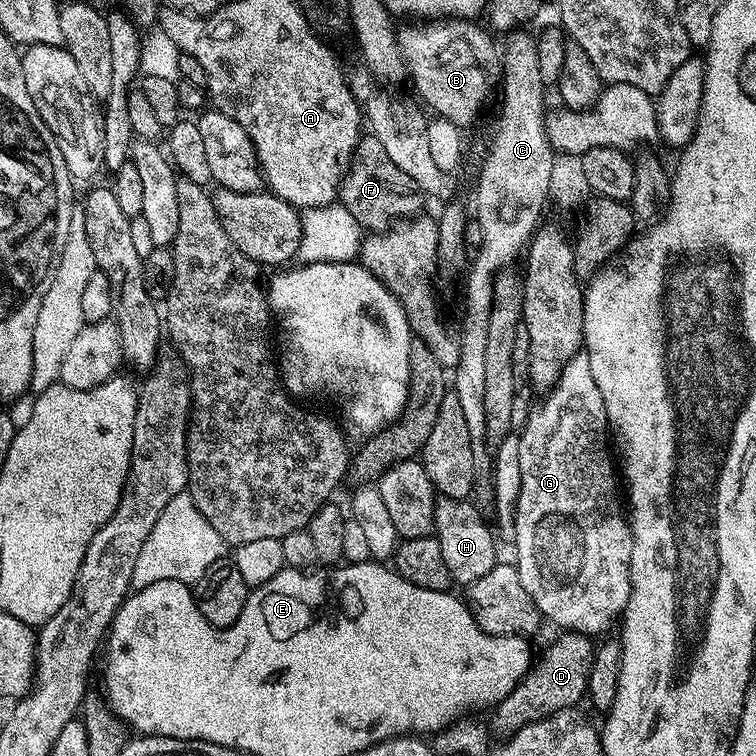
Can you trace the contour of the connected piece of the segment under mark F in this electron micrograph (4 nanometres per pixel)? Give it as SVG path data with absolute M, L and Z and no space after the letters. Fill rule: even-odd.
M368 134L356 146L354 159L340 182L338 200L346 210L350 210L350 214L354 214L361 228L374 233L385 231L399 221L415 217L421 211L422 193L416 188L414 181L390 160L378 138Z

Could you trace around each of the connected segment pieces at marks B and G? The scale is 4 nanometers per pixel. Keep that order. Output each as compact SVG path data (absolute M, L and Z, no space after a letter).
M428 18L423 22L408 22L408 24L399 29L396 34L396 41L398 42L398 46L400 47L400 53L404 55L404 64L408 67L408 76L410 77L410 84L412 80L412 84L416 87L416 92L421 96L422 99L425 100L426 103L429 104L430 107L433 108L435 115L437 117L443 118L445 120L453 120L453 122L458 126L465 126L464 124L468 124L472 119L475 118L476 115L480 112L480 107L483 106L484 103L488 100L488 95L492 92L492 87L497 87L498 77L502 72L502 64L498 59L498 44L491 40L490 37L487 36L486 33L483 32L480 28L475 28L473 21L468 18Z
M581 350L566 362L558 382L553 388L547 389L544 401L533 410L524 424L524 429L518 432L520 445L518 446L518 466L520 467L521 482L516 499L516 522L512 525L511 535L516 535L516 557L514 563L518 574L522 578L522 586L526 586L526 594L539 610L541 617L552 624L557 624L560 630L583 633L589 638L596 638L599 632L604 632L608 627L615 625L621 619L624 606L630 596L630 574L628 563L630 562L630 546L632 545L632 526L625 509L622 507L622 492L616 489L616 476L618 480L618 468L612 465L612 456L608 453L608 440L610 444L610 429L608 427L608 415L602 402L602 394L598 394L598 384L594 382L594 376L590 374L590 358L588 353Z

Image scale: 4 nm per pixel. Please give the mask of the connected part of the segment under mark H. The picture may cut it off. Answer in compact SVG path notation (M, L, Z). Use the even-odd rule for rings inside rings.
M440 496L434 510L434 535L438 546L442 546L442 562L446 562L446 570L452 575L452 584L467 586L482 574L490 574L490 570L498 563L496 556L496 540L484 522L485 517L476 509L471 499L455 500L449 496Z

